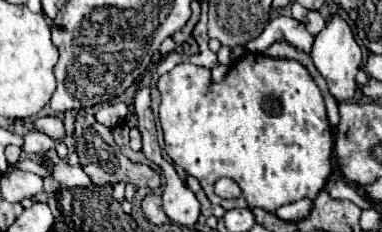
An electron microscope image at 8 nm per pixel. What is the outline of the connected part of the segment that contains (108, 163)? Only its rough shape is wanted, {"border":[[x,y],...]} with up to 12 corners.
{"border":[[89,110],[75,122],[79,164],[93,184],[159,188],[161,174],[131,162]]}

